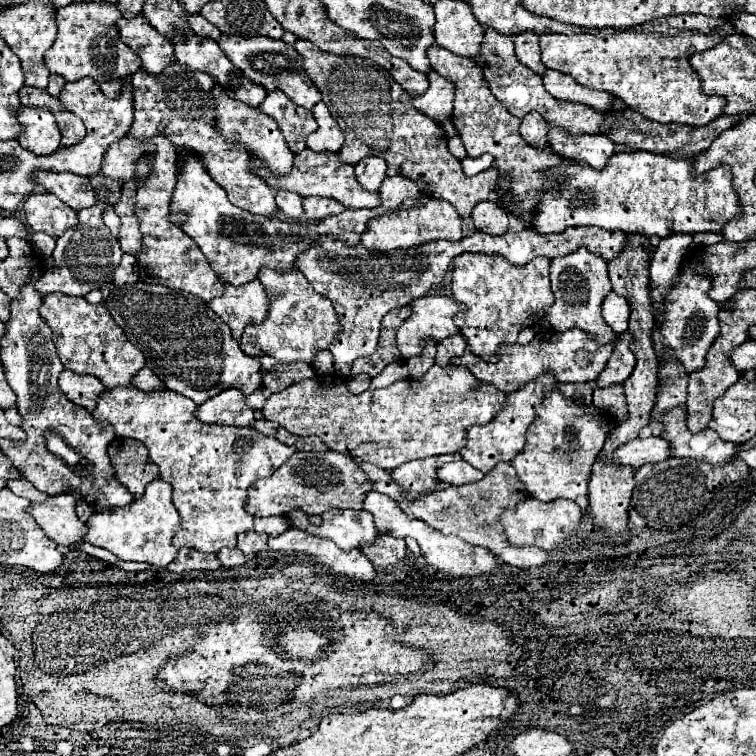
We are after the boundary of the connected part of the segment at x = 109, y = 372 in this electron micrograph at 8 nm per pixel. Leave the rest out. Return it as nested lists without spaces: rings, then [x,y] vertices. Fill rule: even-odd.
[[[48,294],[40,306],[40,316],[52,330],[52,342],[64,368],[76,374],[90,374],[106,388],[130,386],[132,378],[144,368],[142,352],[130,344],[122,328],[112,320],[104,304],[90,304],[86,298]]]

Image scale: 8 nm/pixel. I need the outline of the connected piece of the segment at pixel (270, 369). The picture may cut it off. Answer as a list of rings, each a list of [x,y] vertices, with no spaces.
[[[262,356],[262,378],[266,392],[282,392],[284,388],[298,384],[306,378],[316,378],[316,372],[306,362],[280,362],[272,356]]]

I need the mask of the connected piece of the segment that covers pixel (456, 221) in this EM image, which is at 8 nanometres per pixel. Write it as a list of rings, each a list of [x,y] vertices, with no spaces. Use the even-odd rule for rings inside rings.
[[[428,200],[426,206],[418,206],[412,210],[392,210],[388,214],[382,214],[380,218],[372,218],[366,226],[366,232],[362,234],[362,244],[370,250],[394,250],[394,248],[420,246],[440,238],[452,242],[462,238],[460,216],[452,204],[442,200]]]

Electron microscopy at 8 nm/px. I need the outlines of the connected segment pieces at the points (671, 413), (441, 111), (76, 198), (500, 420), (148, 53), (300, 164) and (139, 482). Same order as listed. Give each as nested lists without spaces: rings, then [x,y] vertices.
[[[676,406],[664,414],[664,434],[660,434],[672,446],[672,456],[706,460],[714,466],[728,460],[742,458],[742,452],[736,454],[736,444],[722,440],[714,430],[704,428],[698,434],[692,434],[686,428],[686,406]]]
[[[434,70],[428,72],[428,80],[430,80],[430,88],[424,94],[412,96],[412,106],[416,106],[416,110],[430,116],[432,120],[442,122],[450,118],[452,114],[452,102],[454,102],[456,88],[452,86],[450,80],[436,74]]]
[[[40,172],[36,174],[36,182],[50,194],[58,196],[72,210],[90,208],[96,202],[94,190],[84,176],[76,176],[72,172],[56,174],[56,172]]]
[[[544,374],[544,376],[528,382],[520,390],[508,394],[504,400],[504,406],[502,406],[500,414],[496,414],[496,418],[492,418],[488,424],[476,424],[466,430],[466,446],[460,450],[460,456],[474,468],[482,470],[484,474],[490,472],[498,462],[510,462],[524,446],[524,434],[526,434],[530,422],[534,420],[534,412],[544,398],[544,386],[548,386],[548,384],[556,386],[556,380],[552,374]]]
[[[142,14],[130,20],[120,18],[116,28],[120,32],[120,40],[140,56],[148,74],[160,74],[164,66],[176,62],[172,42],[164,38],[156,28],[152,28]]]
[[[302,150],[300,154],[294,156],[294,166],[292,166],[292,172],[286,174],[284,178],[272,178],[272,174],[268,174],[268,170],[260,170],[258,166],[260,162],[256,162],[256,158],[250,158],[250,168],[252,172],[260,178],[264,178],[264,182],[268,182],[270,188],[274,190],[288,190],[288,192],[296,192],[300,194],[302,198],[306,196],[324,196],[324,198],[334,198],[338,200],[340,204],[344,204],[346,208],[352,208],[352,210],[358,210],[358,208],[376,208],[380,206],[380,194],[378,192],[368,192],[364,190],[356,176],[354,176],[354,168],[350,164],[344,164],[340,162],[338,154],[334,152],[314,152],[314,150]]]
[[[118,438],[108,448],[118,480],[132,492],[134,498],[142,498],[148,482],[160,478],[160,470],[148,458],[148,448],[130,438]]]

